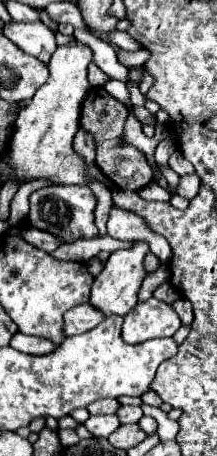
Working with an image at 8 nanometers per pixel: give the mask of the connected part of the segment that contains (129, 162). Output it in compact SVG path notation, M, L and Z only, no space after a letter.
M92 88L84 100L80 126L94 136L96 142L96 166L120 188L126 190L142 190L146 188L154 174L150 164L146 162L144 154L136 146L124 146L124 124L128 120L128 110L124 104L120 104L116 98L110 98L110 94L104 92L104 88Z

